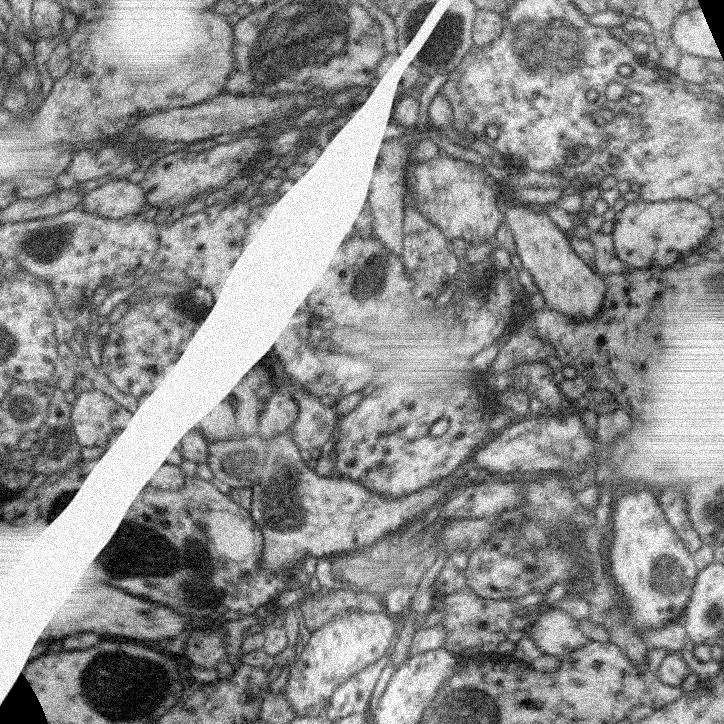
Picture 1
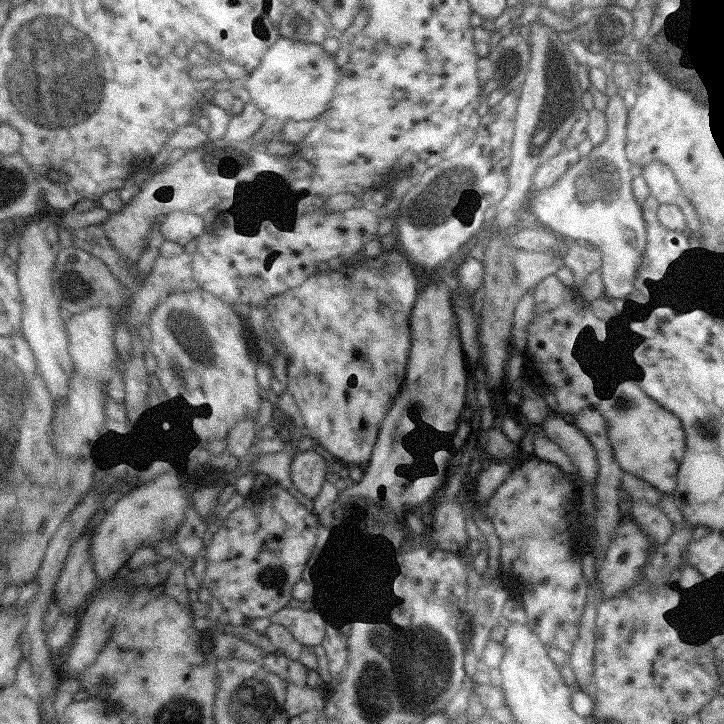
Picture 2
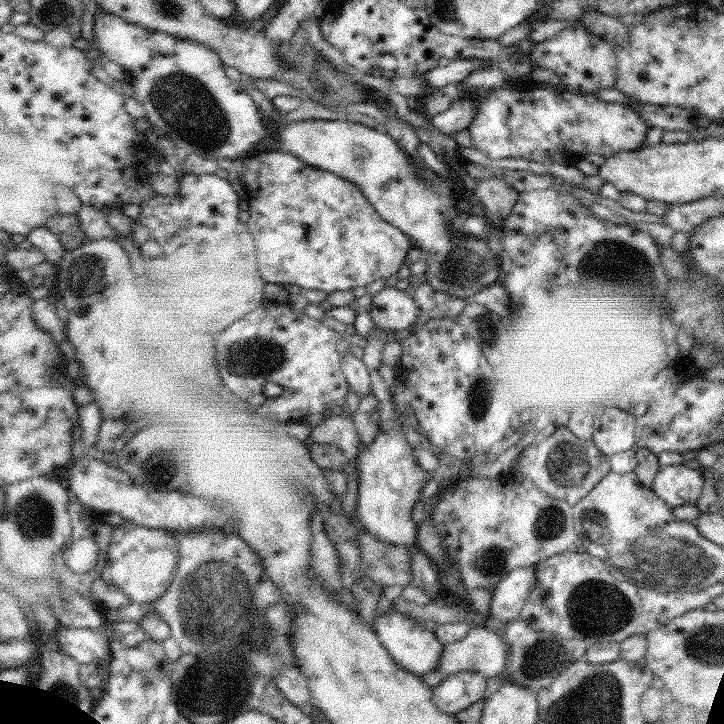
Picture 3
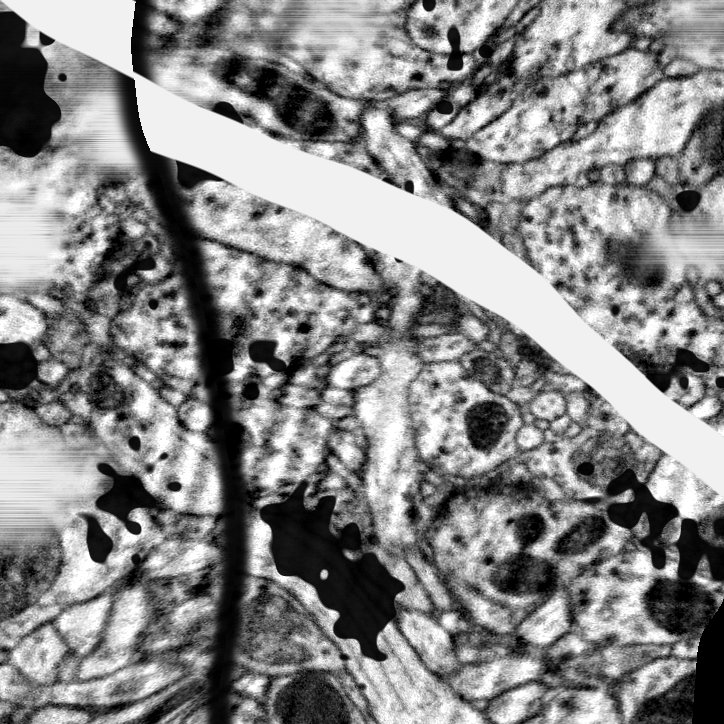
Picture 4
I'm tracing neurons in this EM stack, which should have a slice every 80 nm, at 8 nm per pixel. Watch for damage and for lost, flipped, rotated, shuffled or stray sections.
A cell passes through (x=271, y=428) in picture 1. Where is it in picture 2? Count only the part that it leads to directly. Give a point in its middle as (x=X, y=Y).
(x=308, y=472)

